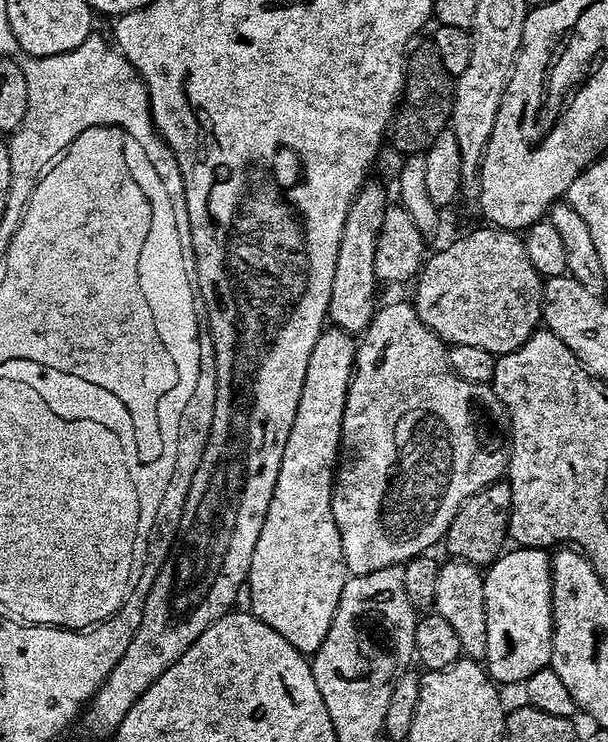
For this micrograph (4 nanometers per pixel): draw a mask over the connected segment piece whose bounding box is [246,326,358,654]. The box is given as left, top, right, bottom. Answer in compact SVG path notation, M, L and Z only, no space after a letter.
M335 326L325 327L318 342L314 342L314 351L310 353L310 363L306 366L306 382L302 382L302 398L298 398L298 414L294 414L294 426L290 426L290 438L286 438L286 450L282 450L282 466L278 470L278 482L274 486L274 494L270 498L270 506L266 510L266 522L262 522L262 534L258 534L258 546L254 546L254 558L250 562L246 581L246 596L248 592L248 600L252 603L250 605L252 615L257 616L262 622L266 622L266 626L270 626L270 630L278 630L278 634L282 634L282 638L286 638L286 642L290 642L290 646L294 646L294 650L305 654L314 654L318 650L318 646L322 646L322 642L326 638L326 630L330 630L330 622L334 618L334 610L338 606L338 598L342 594L346 579L342 542L332 513L332 485L340 455L342 414L346 406L348 387L356 366L357 347L358 344L353 333L343 332L341 328Z

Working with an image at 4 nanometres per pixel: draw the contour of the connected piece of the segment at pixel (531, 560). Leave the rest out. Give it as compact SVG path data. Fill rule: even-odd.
M543 547L513 549L492 561L484 572L486 671L501 685L519 685L528 680L530 674L549 667L552 658L552 557Z

